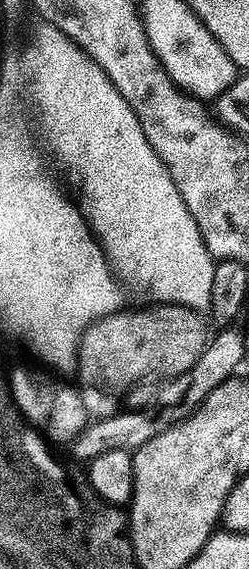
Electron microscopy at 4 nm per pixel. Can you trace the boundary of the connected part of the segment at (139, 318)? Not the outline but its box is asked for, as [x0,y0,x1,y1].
[77,303,209,419]

